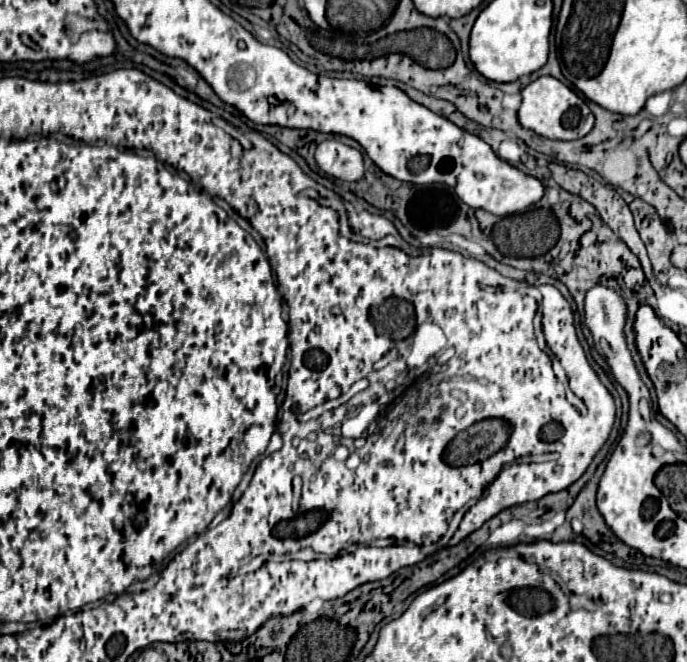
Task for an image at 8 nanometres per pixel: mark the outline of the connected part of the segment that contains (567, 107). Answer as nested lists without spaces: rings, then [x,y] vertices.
[[[538,77],[522,89],[522,105],[518,109],[518,121],[522,127],[556,141],[582,139],[594,127],[594,113],[588,109],[568,85],[554,77]]]

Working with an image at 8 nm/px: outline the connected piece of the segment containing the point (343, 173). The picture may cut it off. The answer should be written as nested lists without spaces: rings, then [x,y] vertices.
[[[326,139],[316,147],[316,163],[324,173],[342,181],[360,181],[364,175],[362,153],[334,139]]]

